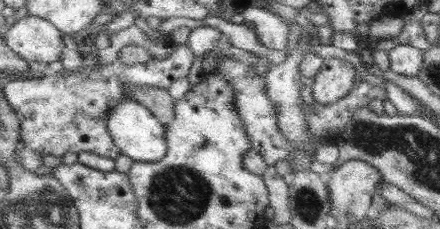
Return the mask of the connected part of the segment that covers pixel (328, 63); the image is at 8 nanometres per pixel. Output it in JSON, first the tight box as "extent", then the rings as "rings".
{"extent":[310,58,356,104],"rings":[[[340,58],[325,60],[324,67],[310,82],[313,99],[324,104],[344,98],[356,83],[356,68]]]}

